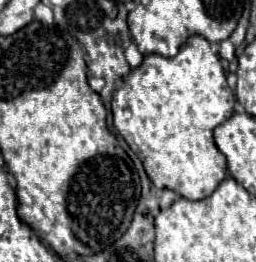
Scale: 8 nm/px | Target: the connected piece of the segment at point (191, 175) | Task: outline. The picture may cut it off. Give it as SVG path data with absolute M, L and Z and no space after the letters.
M190 36L174 58L160 54L144 56L144 62L130 70L122 86L112 96L114 128L138 154L142 166L156 188L170 188L182 194L200 182L226 173L226 158L216 148L212 130L234 114L234 94L226 82L224 68L210 42L202 36Z

